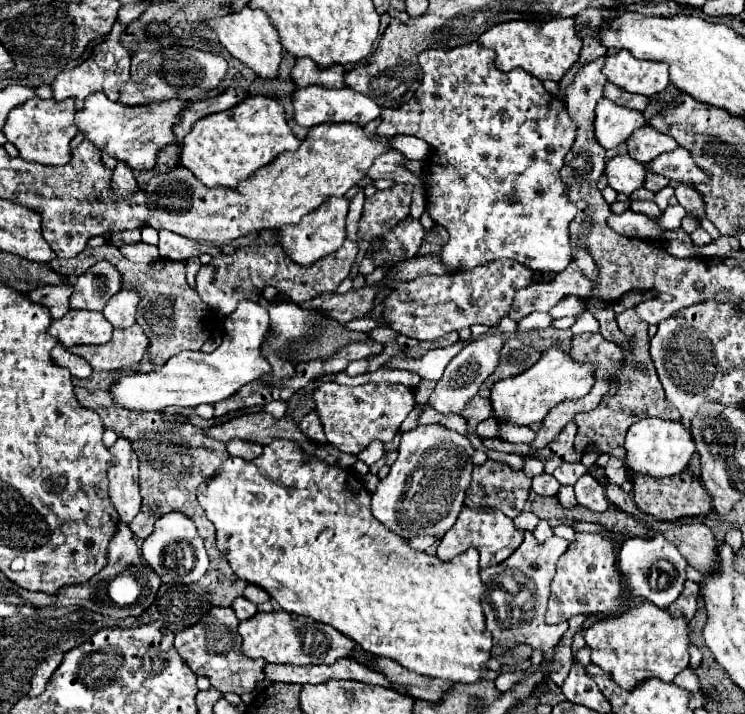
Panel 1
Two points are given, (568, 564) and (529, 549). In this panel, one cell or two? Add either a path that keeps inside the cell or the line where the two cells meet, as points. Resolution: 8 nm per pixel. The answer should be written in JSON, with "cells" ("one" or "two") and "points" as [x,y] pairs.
{"cells":"two","points":[[568,623],[549,625],[544,620],[551,592],[551,583],[556,571],[556,562],[566,552],[569,543]]}

